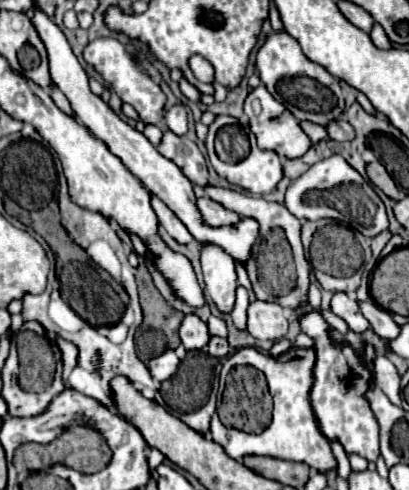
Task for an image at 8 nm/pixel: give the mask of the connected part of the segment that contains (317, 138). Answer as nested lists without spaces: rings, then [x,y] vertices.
[[[302,121],[300,125],[302,125],[304,133],[310,137],[312,143],[320,143],[320,141],[328,141],[330,139],[328,133],[326,133],[326,127],[322,127],[322,125],[314,125],[310,121]]]

